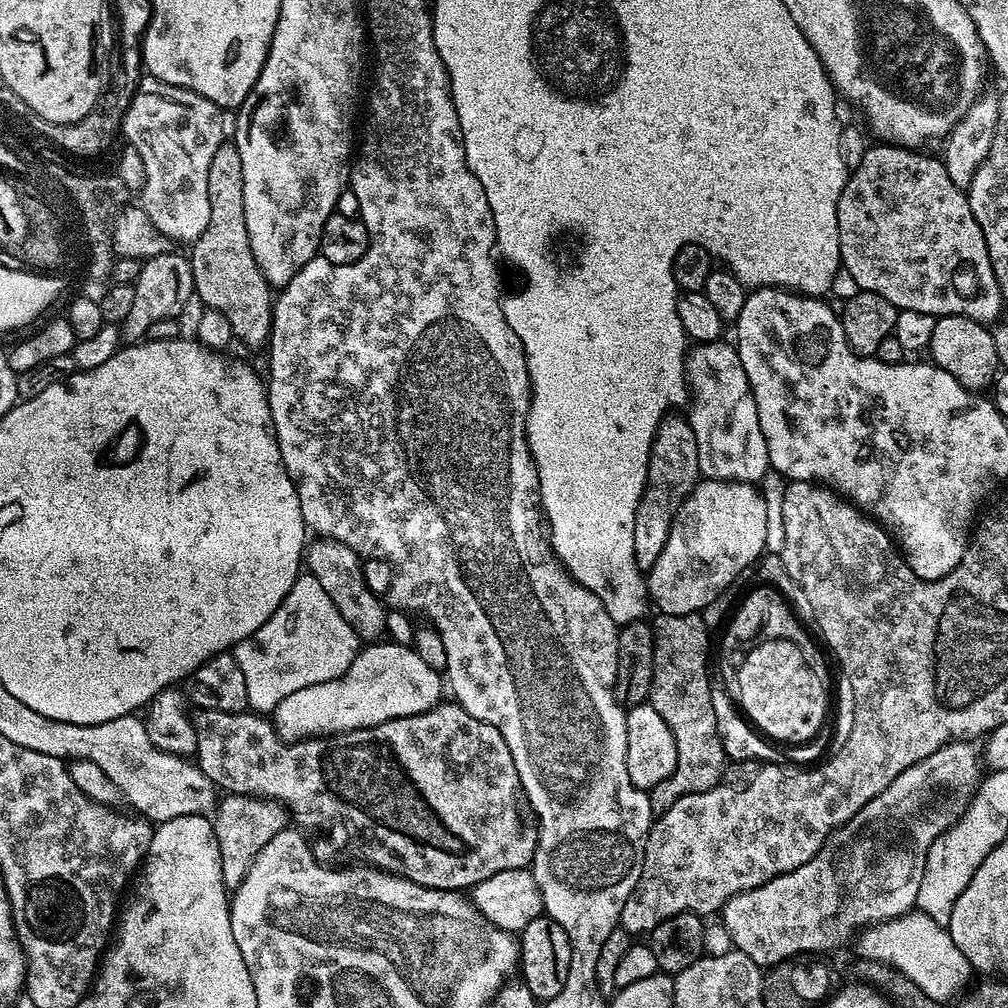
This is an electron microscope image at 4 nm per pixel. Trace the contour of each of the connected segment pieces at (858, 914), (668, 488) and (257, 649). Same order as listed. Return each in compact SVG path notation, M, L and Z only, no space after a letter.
M953 742L940 748L934 754L930 754L930 758L922 758L922 762L902 770L902 774L898 774L898 778L894 778L894 782L890 782L890 786L886 786L886 790L882 790L882 794L878 794L878 798L866 802L866 806L862 806L862 810L858 810L858 814L854 814L854 818L847 820L841 828L837 828L818 850L818 854L814 854L814 858L810 858L810 862L798 866L793 872L784 872L781 876L774 876L770 882L766 882L754 890L746 890L740 892L734 898L730 898L723 906L722 917L724 916L724 928L728 931L729 938L732 939L731 947L752 959L759 966L771 966L783 960L788 960L791 956L828 954L824 952L828 952L831 948L836 948L839 944L844 943L848 935L850 935L849 938L853 935L852 930L854 928L859 929L913 911L916 908L918 886L922 886L926 854L930 850L930 846L939 838L941 832L945 832L955 820L962 818L962 814L972 801L972 793L976 791L982 779L982 771L980 772L982 764L978 759L977 749L975 752L972 747L973 745L968 742Z
M665 415L656 431L652 456L648 460L648 483L644 485L638 510L634 514L634 558L641 570L650 569L654 562L658 562L662 546L666 546L666 538L670 538L670 526L676 511L701 479L698 442L694 438L692 425L683 415L672 415Z
M310 574L297 576L272 617L234 649L238 666L242 666L242 678L246 678L249 709L271 714L286 694L346 674L361 647L360 637L342 618L338 606L330 602L330 594L322 590L318 578Z

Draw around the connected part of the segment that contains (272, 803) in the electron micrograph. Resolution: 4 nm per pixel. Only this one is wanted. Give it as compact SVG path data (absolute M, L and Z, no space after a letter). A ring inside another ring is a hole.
M228 794L215 805L214 827L225 888L234 890L241 884L250 866L254 866L254 858L258 858L262 846L266 846L274 834L285 831L289 827L288 820L290 824L288 808L273 798Z

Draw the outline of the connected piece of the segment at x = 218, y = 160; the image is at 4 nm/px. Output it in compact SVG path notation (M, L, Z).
M225 142L214 150L214 158L210 158L208 193L210 222L206 222L206 230L202 230L200 237L191 245L195 295L200 297L205 308L217 308L226 314L237 341L263 349L272 334L274 292L268 279L260 272L254 250L250 250L242 194L242 154L238 154L235 143Z

